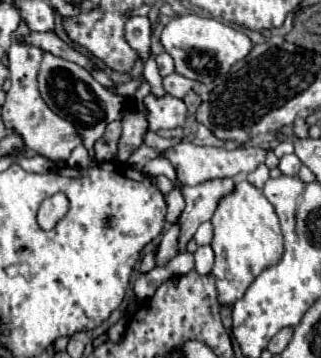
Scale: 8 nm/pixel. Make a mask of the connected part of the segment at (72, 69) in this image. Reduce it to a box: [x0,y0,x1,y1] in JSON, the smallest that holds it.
[38,54,124,152]

